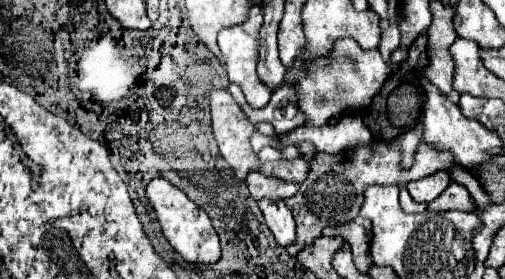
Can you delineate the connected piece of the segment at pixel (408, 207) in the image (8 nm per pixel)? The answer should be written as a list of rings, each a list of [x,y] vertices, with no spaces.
[[[406,187],[400,189],[400,206],[407,214],[422,213],[422,211],[426,209],[424,203],[416,203],[416,201],[412,201],[412,197],[410,197],[410,193],[408,193]]]

